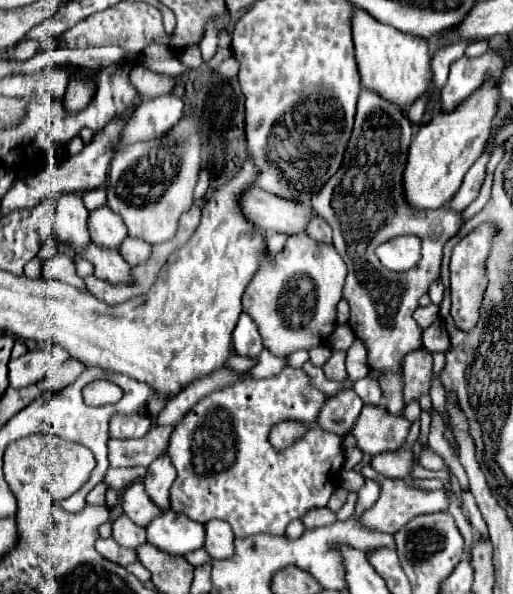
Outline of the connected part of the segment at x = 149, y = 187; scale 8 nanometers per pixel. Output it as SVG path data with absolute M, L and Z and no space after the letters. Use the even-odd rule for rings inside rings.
M195 112L183 114L181 122L165 134L165 138L157 142L135 142L133 146L123 146L121 154L115 154L109 166L109 192L107 206L123 218L129 228L131 238L141 238L149 244L169 242L177 232L177 222L183 212L187 212L193 204L193 188L197 184L197 176L201 170L201 118Z

